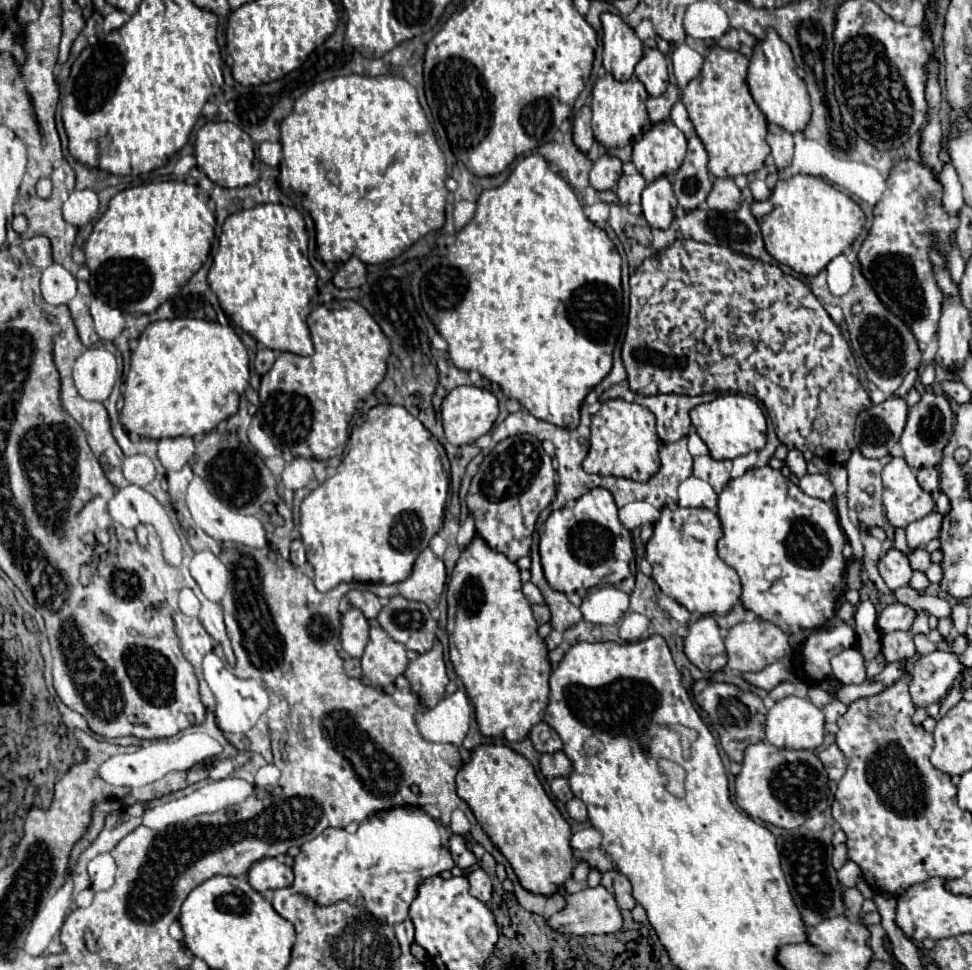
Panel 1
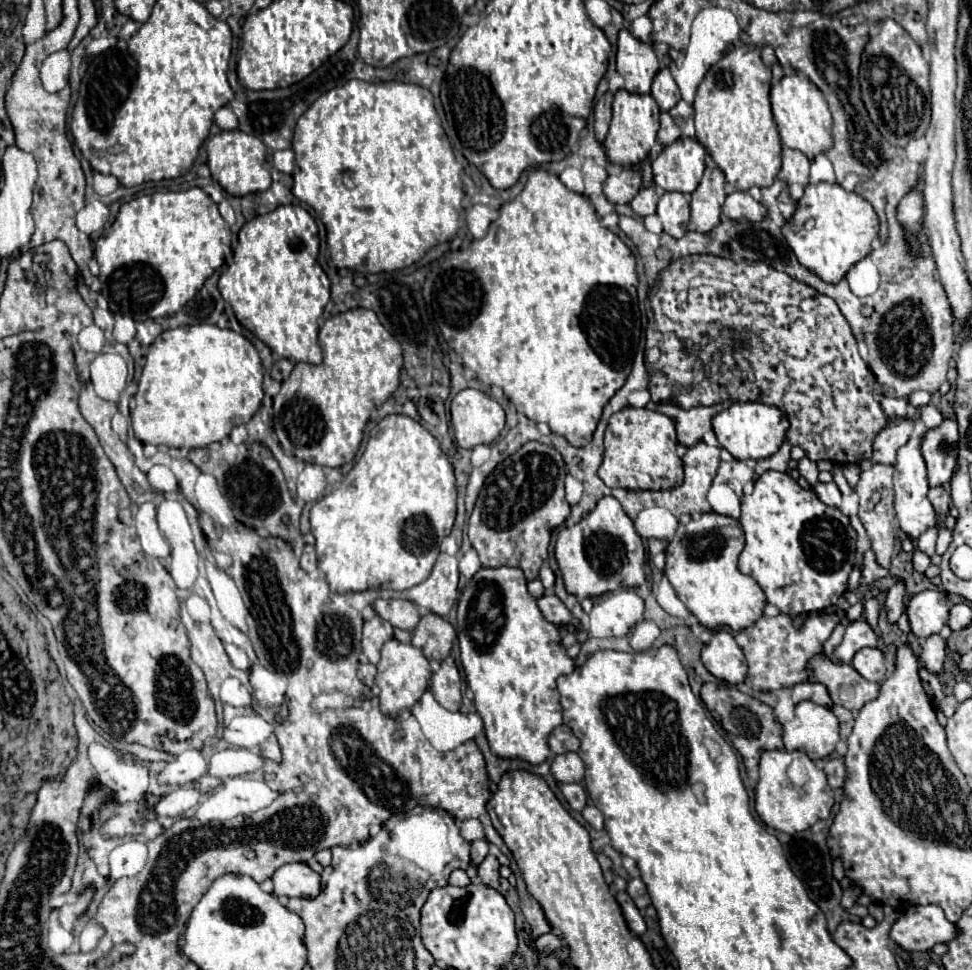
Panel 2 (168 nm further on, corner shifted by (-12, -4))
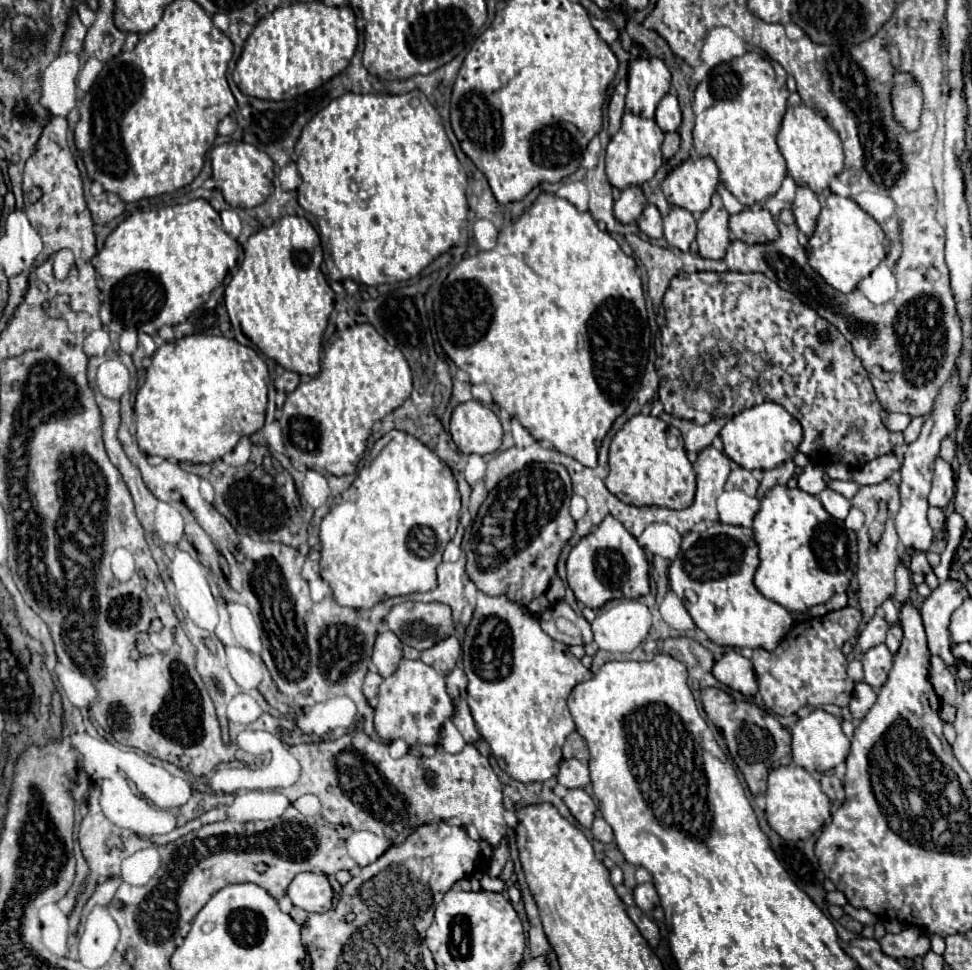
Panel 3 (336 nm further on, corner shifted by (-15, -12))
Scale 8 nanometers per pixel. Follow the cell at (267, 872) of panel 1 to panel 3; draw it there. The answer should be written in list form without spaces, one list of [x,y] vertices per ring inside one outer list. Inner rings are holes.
[[[298,874],[288,888],[288,896],[294,906],[306,912],[328,912],[334,890],[324,874]]]

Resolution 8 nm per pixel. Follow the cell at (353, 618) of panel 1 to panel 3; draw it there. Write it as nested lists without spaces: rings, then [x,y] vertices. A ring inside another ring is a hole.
[[[390,630],[380,632],[374,644],[374,654],[372,654],[372,662],[376,664],[378,672],[382,678],[388,678],[396,672],[398,662],[402,660],[402,642],[396,634],[392,634]]]

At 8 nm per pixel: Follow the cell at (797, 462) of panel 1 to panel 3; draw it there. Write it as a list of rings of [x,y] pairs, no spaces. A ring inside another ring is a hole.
[[[808,464],[804,472],[798,476],[798,488],[808,494],[820,494],[826,488],[822,476],[824,476],[824,470],[818,464]]]

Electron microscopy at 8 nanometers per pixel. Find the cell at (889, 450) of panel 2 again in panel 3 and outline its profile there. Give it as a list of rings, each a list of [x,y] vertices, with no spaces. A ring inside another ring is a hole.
[[[886,454],[886,456],[880,456],[880,458],[868,462],[860,470],[856,470],[854,472],[854,482],[860,484],[860,486],[880,484],[882,480],[886,480],[898,468],[900,468],[900,464],[898,464],[896,456],[894,454]]]

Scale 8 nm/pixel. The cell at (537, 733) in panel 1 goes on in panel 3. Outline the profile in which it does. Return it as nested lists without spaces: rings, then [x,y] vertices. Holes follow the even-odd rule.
[[[572,732],[564,744],[564,758],[578,758],[582,762],[588,760],[588,746],[578,732]]]

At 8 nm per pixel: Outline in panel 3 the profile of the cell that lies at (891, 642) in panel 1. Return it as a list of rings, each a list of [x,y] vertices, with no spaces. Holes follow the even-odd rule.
[[[898,562],[898,568],[896,568],[896,594],[894,594],[894,602],[898,606],[904,604],[910,598],[910,586],[912,586],[910,570],[902,562]]]

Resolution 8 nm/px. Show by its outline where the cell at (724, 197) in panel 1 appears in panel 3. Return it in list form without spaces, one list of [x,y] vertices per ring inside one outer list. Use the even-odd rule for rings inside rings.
[[[764,208],[744,210],[730,216],[730,232],[744,244],[768,244],[780,236],[772,214]]]

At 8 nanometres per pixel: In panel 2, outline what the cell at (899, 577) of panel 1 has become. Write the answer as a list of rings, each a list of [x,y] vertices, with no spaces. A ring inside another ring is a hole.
[[[899,578],[887,592],[887,600],[885,600],[885,610],[887,610],[887,618],[891,624],[897,624],[899,616],[903,614],[905,610],[905,602],[903,602],[903,596],[905,596],[905,580]]]

